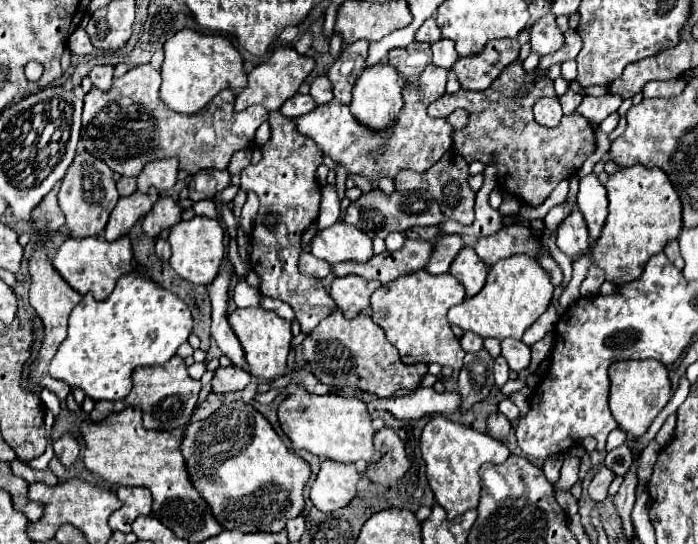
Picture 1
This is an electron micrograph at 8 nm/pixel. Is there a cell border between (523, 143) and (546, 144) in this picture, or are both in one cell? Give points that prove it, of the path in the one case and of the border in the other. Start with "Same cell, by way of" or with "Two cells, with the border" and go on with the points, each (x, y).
Same cell, by way of (542, 148)

